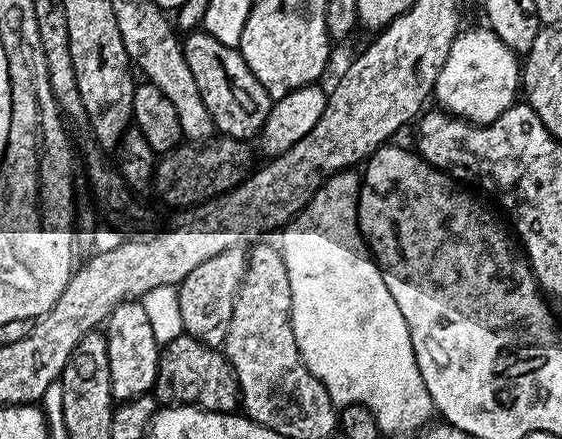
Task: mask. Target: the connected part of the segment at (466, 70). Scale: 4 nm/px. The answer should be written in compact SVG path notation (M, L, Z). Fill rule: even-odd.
M480 25L472 31L460 30L455 36L453 45L449 49L449 57L445 57L445 65L441 65L441 73L435 82L433 99L442 110L449 115L457 115L468 123L485 124L497 121L501 113L505 113L517 99L517 92L521 87L521 59L516 52L505 45L505 41L498 39L486 26Z

